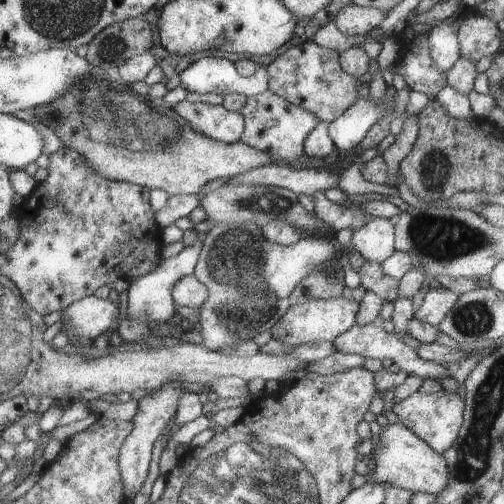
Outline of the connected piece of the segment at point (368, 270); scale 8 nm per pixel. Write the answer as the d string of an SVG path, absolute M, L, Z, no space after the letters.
M366 261L360 266L358 274L361 286L366 291L374 292L386 302L394 302L398 299L399 281L387 276L380 263Z

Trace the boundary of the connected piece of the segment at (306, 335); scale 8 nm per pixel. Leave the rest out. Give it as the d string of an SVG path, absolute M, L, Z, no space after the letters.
M309 299L294 304L291 310L270 330L273 338L286 345L298 347L321 341L333 342L340 334L347 332L358 322L359 304L353 299Z

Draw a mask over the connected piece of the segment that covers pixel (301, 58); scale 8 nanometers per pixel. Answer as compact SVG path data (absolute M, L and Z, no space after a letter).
M314 42L290 48L265 68L268 89L287 102L312 112L319 122L332 124L357 100L358 87L370 80L369 75L362 77L348 75L341 66L340 58L341 54L338 51L319 46Z

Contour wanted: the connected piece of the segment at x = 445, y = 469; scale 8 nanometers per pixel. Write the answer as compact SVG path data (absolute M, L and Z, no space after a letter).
M402 424L382 426L378 445L375 446L376 483L390 483L412 493L441 494L448 486L449 467L444 454L434 451L422 438Z

